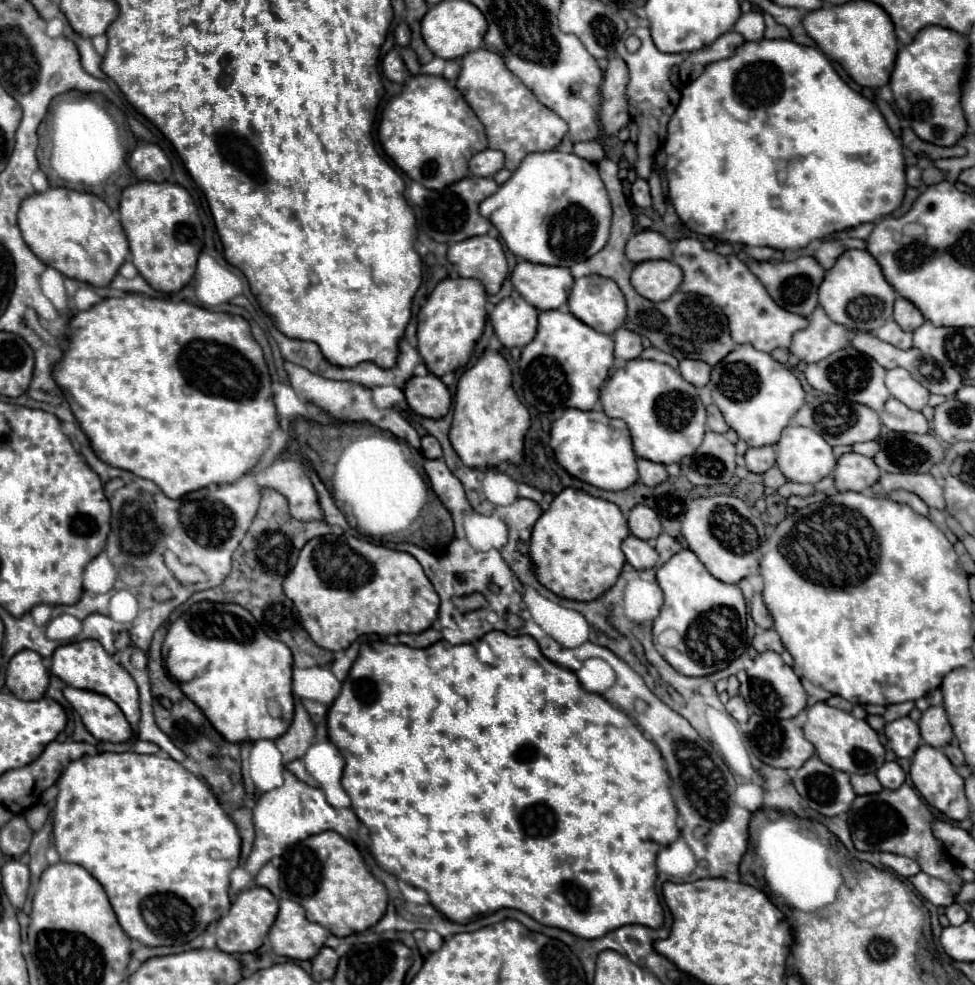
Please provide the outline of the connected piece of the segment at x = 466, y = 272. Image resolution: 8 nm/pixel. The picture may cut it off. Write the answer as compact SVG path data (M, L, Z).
M489 234L453 244L447 252L447 258L457 266L459 276L479 278L485 284L487 294L497 294L509 274L501 242Z

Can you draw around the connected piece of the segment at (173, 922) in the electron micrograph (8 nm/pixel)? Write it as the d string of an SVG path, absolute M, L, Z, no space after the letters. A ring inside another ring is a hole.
M127 751L123 754L117 752L101 752L95 756L83 756L75 762L71 762L67 766L67 770L61 774L57 780L59 786L59 796L57 796L57 806L53 810L53 834L55 834L55 848L61 856L61 862L73 862L83 866L107 892L109 902L117 914L117 920L123 928L123 932L129 938L139 940L145 946L181 946L191 942L193 938L201 936L207 926L215 920L219 920L223 914L227 914L229 906L231 906L231 898L229 898L229 878L233 868L237 868L239 864L239 850L241 850L241 838L237 834L237 828L231 820L231 816L223 810L223 806L219 804L217 796L213 794L211 786L197 778L195 774L191 774L189 770L185 770L179 762L171 760L171 758L159 758L159 754L135 754L135 752Z

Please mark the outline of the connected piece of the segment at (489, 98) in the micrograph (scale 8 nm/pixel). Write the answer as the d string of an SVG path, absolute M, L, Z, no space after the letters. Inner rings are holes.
M479 48L461 58L457 88L463 92L477 118L483 122L489 148L501 150L505 154L507 170L517 170L527 154L553 150L567 134L567 124L553 110L539 104L533 92L503 66L503 58L487 48Z

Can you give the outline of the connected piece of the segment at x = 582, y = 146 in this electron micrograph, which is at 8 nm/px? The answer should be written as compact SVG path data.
M577 142L573 146L573 152L579 156L579 158L585 158L589 162L601 162L605 158L603 154L603 148L597 144L597 142Z

